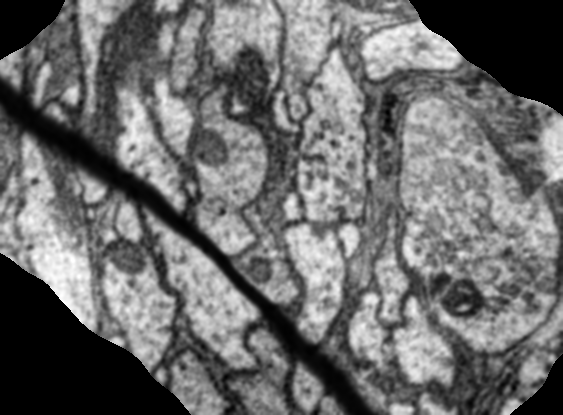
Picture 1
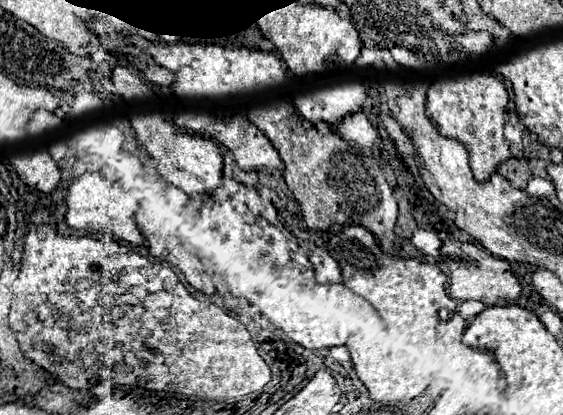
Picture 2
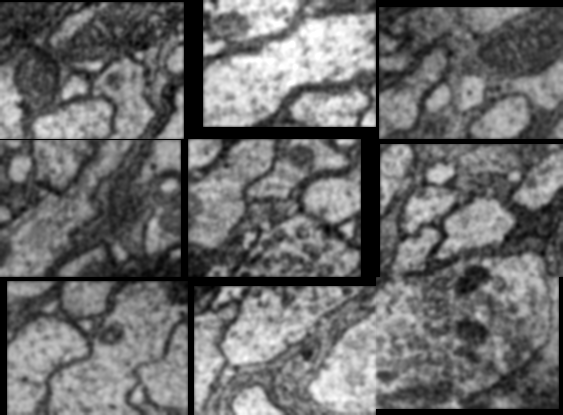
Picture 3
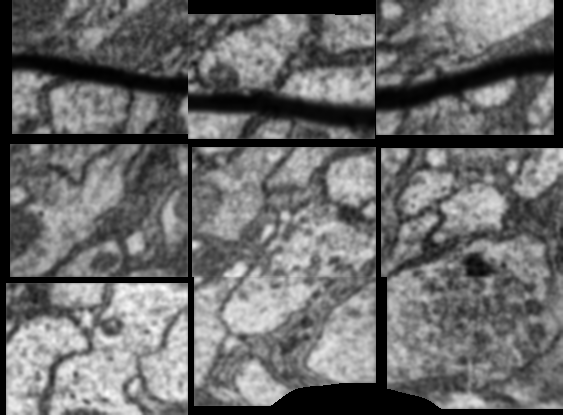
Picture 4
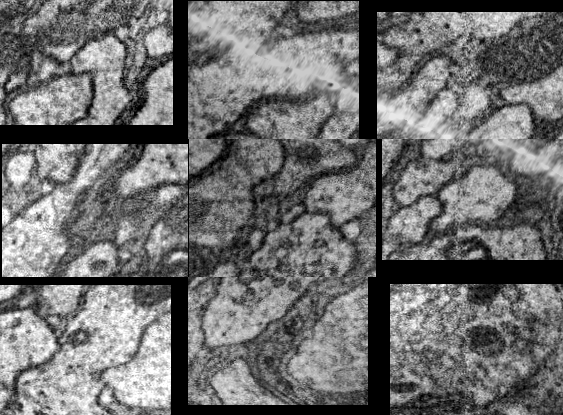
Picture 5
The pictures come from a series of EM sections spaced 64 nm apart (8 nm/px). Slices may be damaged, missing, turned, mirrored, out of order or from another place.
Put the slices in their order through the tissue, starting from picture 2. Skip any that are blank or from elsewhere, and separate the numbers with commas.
2, 4, 3, 5, 1

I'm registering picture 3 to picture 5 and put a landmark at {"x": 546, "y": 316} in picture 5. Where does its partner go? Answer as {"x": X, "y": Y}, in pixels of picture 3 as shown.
{"x": 534, "y": 307}

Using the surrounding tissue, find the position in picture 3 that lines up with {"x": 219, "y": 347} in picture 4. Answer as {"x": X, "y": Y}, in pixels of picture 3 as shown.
{"x": 219, "y": 374}

